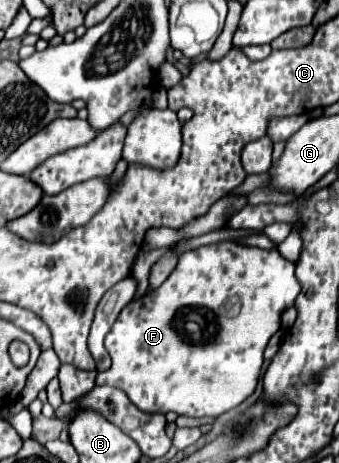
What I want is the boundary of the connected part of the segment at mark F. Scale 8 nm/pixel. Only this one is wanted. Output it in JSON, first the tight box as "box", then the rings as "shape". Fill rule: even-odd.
{"box":[95,242,299,416],"shape":[[[217,242],[189,250],[179,258],[175,270],[159,288],[149,290],[121,310],[105,336],[105,348],[113,366],[107,372],[99,372],[95,384],[121,388],[143,412],[221,416],[255,392],[263,366],[263,350],[279,330],[281,314],[293,306],[299,292],[295,264],[285,260],[275,248],[263,250],[237,242]],[[229,296],[239,296],[241,300]],[[223,302],[225,314],[221,312]]]}

